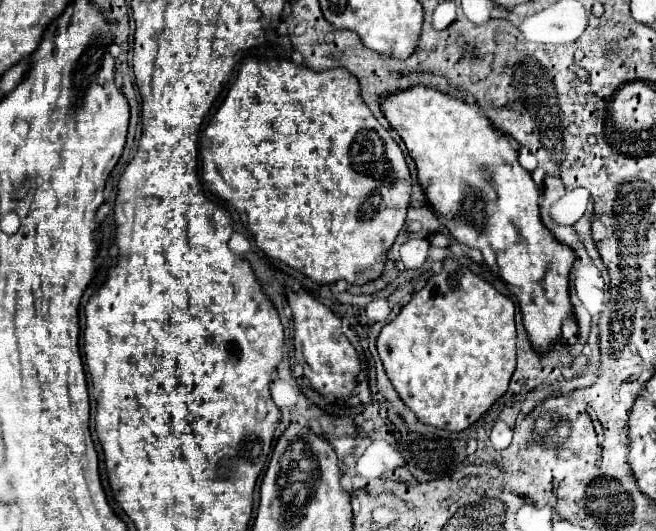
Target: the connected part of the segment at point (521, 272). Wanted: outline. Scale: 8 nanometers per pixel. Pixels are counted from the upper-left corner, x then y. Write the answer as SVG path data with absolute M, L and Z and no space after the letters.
M423 84L395 92L393 96L381 96L381 110L391 128L403 138L407 152L417 166L419 186L423 188L431 208L435 208L433 212L437 212L441 224L461 244L473 248L479 248L481 244L491 246L497 256L501 278L513 286L511 292L519 300L523 324L531 344L541 352L545 348L549 350L553 340L561 336L561 324L573 316L569 300L569 270L575 262L575 254L569 246L557 242L543 226L537 208L539 188L535 186L531 174L519 164L517 150L499 130L493 128L489 118L479 112L477 104L467 104L465 100Z

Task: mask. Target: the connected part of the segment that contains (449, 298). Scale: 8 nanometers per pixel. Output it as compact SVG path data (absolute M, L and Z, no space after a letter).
M447 258L443 270L433 274L427 284L413 294L401 312L383 326L377 338L377 352L389 380L401 400L417 414L423 424L459 432L473 426L507 390L515 372L515 304L497 292L487 280L461 268Z

